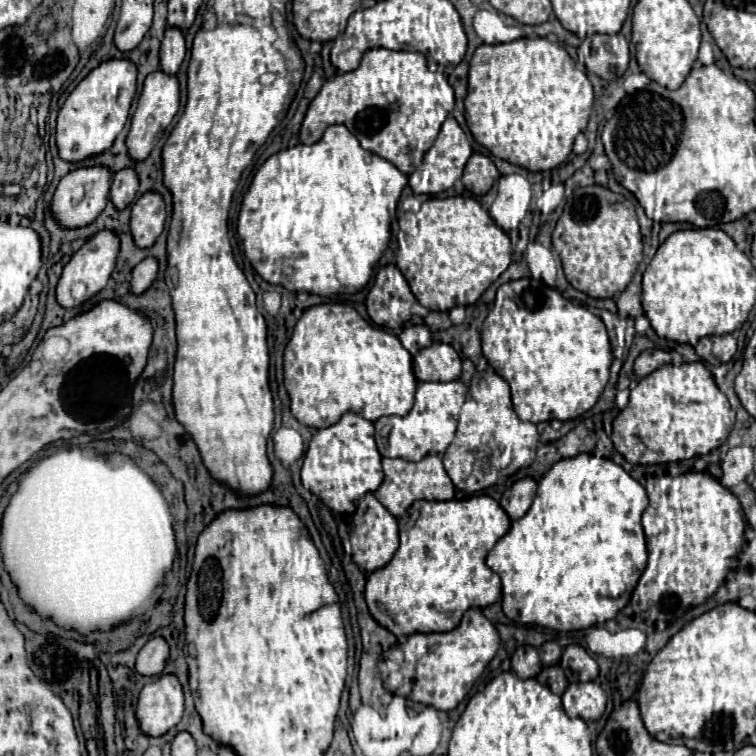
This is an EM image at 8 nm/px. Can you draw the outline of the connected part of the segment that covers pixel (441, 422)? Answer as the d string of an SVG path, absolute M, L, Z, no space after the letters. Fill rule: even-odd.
M460 380L452 382L422 382L416 390L414 408L406 416L384 416L374 422L376 444L384 458L422 460L424 456L442 456L454 440L460 408L468 396L468 388Z

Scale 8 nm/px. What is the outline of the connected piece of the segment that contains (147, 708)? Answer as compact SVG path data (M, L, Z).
M164 674L156 682L146 684L144 690L140 692L140 706L136 708L136 716L140 718L140 728L150 734L150 736L162 736L170 728L174 728L184 712L184 692L178 676L174 674Z

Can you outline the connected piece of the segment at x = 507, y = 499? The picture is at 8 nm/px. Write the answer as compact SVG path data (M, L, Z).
M522 478L502 494L500 504L506 510L506 514L512 520L516 520L528 512L534 496L536 496L536 480L534 478Z

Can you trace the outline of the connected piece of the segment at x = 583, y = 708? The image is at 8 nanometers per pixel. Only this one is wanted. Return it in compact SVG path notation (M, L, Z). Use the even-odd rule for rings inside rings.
M598 682L570 684L562 694L562 702L570 718L584 718L584 722L596 722L606 710L606 692Z

